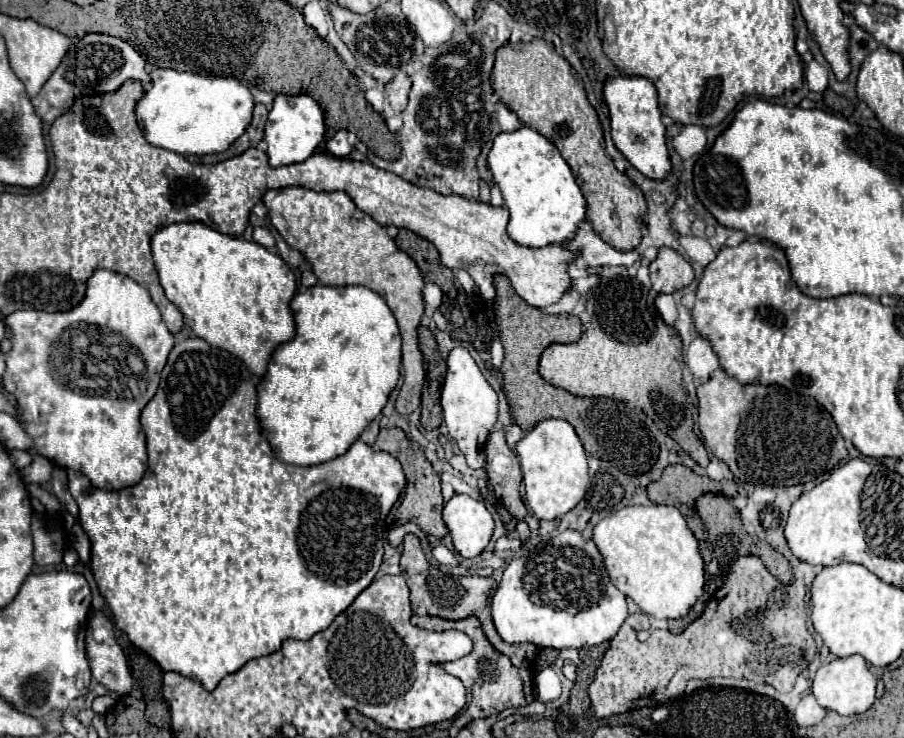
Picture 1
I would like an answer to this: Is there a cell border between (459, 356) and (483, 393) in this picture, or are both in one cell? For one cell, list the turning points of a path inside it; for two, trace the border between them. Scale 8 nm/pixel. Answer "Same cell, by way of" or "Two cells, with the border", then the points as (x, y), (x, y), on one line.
Same cell, by way of (464, 377)

